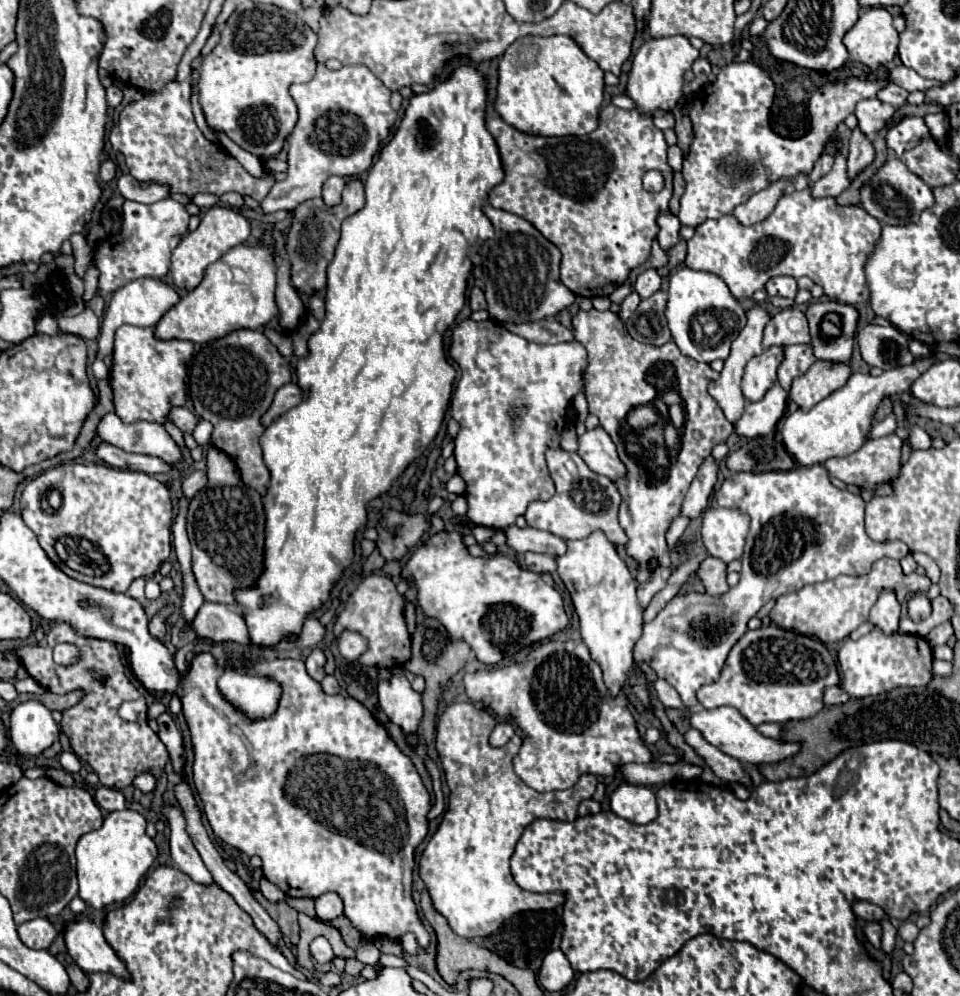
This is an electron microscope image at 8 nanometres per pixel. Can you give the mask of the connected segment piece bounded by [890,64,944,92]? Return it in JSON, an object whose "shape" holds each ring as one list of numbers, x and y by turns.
{"shape":[[898,64,894,70,890,70,890,78,900,86,904,88,906,92,916,92,916,90,930,90,934,86,944,86,936,80,926,80,922,78,920,74,916,74,912,68,906,68,902,64]]}

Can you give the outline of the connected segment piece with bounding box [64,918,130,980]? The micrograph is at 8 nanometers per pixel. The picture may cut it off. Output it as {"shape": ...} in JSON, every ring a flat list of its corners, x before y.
{"shape":[[82,918,66,924,64,940,68,946,68,954,86,974,108,972,118,978,130,980,130,972,126,964,118,958,114,948,106,942,102,928,92,920]]}

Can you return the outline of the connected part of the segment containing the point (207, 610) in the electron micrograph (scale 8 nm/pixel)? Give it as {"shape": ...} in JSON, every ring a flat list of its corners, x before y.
{"shape":[[206,602,196,616,196,630,198,636,210,638,210,640,226,640,236,644,250,644,248,642,248,630,244,626,244,618,240,618,240,612,216,604]]}

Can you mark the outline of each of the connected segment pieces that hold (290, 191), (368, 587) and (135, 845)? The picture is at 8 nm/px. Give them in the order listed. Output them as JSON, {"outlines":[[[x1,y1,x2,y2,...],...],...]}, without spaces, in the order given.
{"outlines":[[[318,64,316,74,310,82,290,86,290,96,298,106,300,118,296,122,296,128,288,136,290,152,286,178,282,182,276,182,262,202,262,210,266,214,278,210,294,210,304,200,318,198,322,194,322,184,328,176,336,174,342,178,350,178,368,170,374,160,374,154,390,136,390,130,398,118,398,114,390,106,390,90,366,66,342,66,340,70,328,70,324,64]],[[380,572,368,574,350,594,344,610,340,612,334,624,334,634,340,634,342,630,354,630,368,638,370,648,366,654,360,656,360,662,366,666,376,666,376,668,402,666,412,656,410,634,406,630,406,618,404,618,404,596,398,594,392,578]],[[120,810,120,812,110,812,104,818,104,824,100,830,88,832,78,840,76,846,76,860,78,860,78,896,92,908,102,910,112,904,124,904,140,886,140,880,156,860,156,844,154,840,146,834,146,818,134,810]]]}

